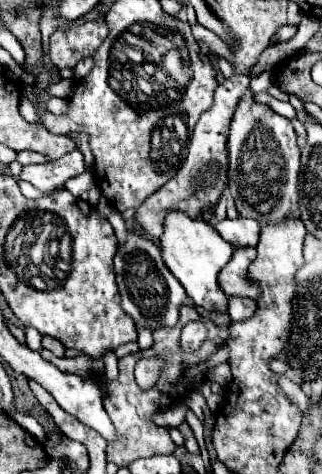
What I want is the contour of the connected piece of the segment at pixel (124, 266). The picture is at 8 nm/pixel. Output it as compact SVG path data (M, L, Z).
M127 231L127 241L115 255L115 273L121 293L121 307L135 321L137 327L155 331L161 327L177 325L179 309L187 303L187 293L165 265L161 257L161 247L155 241L145 239L135 231Z

